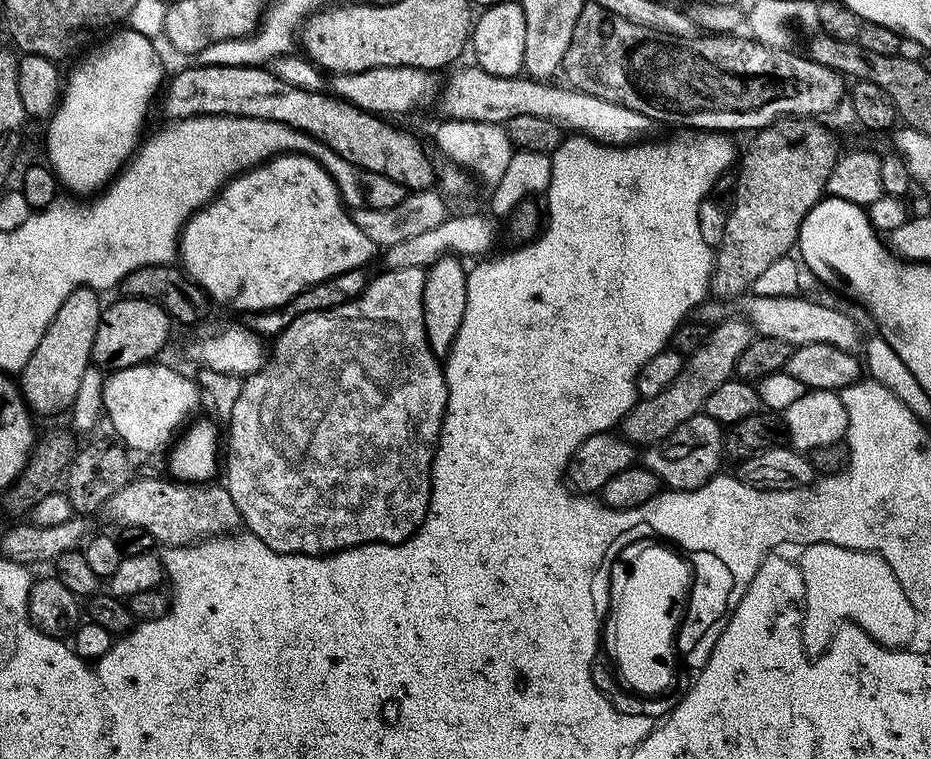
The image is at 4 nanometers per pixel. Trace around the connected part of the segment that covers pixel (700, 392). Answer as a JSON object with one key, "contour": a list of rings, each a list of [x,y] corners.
{"contour":[[[725,318],[715,325],[712,332],[705,335],[702,346],[687,353],[684,368],[663,392],[652,399],[638,402],[628,411],[622,421],[623,439],[636,446],[651,446],[674,434],[674,430],[678,430],[682,422],[703,413],[706,398],[710,398],[710,394],[714,394],[714,390],[718,390],[722,382],[729,380],[736,369],[738,354],[742,354],[742,350],[746,350],[746,346],[750,346],[754,338],[752,325],[743,318],[735,319]]]}

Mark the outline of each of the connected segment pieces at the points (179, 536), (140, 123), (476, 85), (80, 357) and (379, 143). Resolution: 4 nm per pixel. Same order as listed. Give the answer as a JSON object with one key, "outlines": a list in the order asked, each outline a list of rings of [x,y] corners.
{"outlines":[[[[148,476],[145,480],[133,478],[118,494],[111,496],[104,503],[102,516],[121,524],[124,528],[145,528],[160,546],[179,550],[185,544],[195,544],[201,540],[232,534],[241,527],[240,511],[234,506],[234,498],[230,498],[227,487],[216,485],[216,482],[177,482],[175,479],[155,480]]],[[[116,30],[112,34],[113,36],[105,44],[98,45],[69,76],[67,73],[56,110],[46,124],[48,127],[47,163],[55,172],[56,179],[65,189],[69,188],[72,191],[69,193],[72,194],[99,193],[132,159],[142,140],[140,131],[144,128],[148,107],[151,106],[155,96],[157,99],[162,88],[160,60],[156,57],[157,45],[142,34],[131,30]]],[[[457,67],[448,85],[438,96],[443,114],[450,120],[473,120],[480,123],[507,125],[510,118],[518,118],[518,114],[534,114],[534,118],[550,120],[561,129],[572,134],[588,136],[599,144],[627,146],[638,144],[649,139],[657,121],[646,114],[638,114],[626,106],[618,106],[614,102],[606,102],[602,98],[594,98],[585,92],[577,92],[571,86],[559,88],[556,82],[537,82],[527,75],[495,76],[484,68]]],[[[92,288],[74,289],[70,298],[58,306],[58,314],[54,314],[50,326],[46,326],[46,334],[42,334],[42,342],[38,342],[34,354],[30,354],[30,362],[20,369],[20,390],[29,409],[37,417],[56,416],[59,412],[67,413],[71,409],[78,395],[82,374],[93,363],[92,349],[102,311],[100,300],[101,293]]],[[[245,62],[245,64],[204,64],[201,68],[184,68],[172,81],[167,81],[166,87],[162,92],[162,100],[164,96],[164,112],[168,115],[169,121],[175,122],[178,120],[185,120],[191,116],[240,116],[242,119],[264,119],[270,122],[282,123],[288,127],[292,127],[294,130],[305,132],[306,134],[318,138],[326,146],[330,146],[330,150],[334,150],[334,154],[338,154],[342,158],[346,158],[346,162],[356,165],[357,169],[363,170],[364,172],[373,172],[374,174],[386,174],[386,178],[394,178],[394,182],[402,182],[405,189],[411,190],[412,192],[423,192],[431,189],[438,180],[438,168],[437,165],[432,165],[432,160],[428,157],[426,149],[420,145],[420,140],[416,136],[411,136],[408,132],[403,132],[400,128],[395,128],[387,119],[381,118],[372,112],[365,112],[361,108],[356,108],[353,105],[347,103],[343,99],[335,98],[333,95],[327,94],[324,96],[323,91],[311,92],[305,88],[295,88],[290,82],[286,82],[282,78],[278,78],[264,66],[253,66],[251,63]]]]}

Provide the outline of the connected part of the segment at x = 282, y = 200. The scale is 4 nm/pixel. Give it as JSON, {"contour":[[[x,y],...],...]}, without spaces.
{"contour":[[[285,152],[229,180],[185,222],[180,234],[178,260],[183,275],[196,287],[203,288],[213,305],[255,314],[281,308],[310,286],[334,278],[334,274],[364,268],[377,252],[376,244],[352,221],[326,169],[314,158]]]}

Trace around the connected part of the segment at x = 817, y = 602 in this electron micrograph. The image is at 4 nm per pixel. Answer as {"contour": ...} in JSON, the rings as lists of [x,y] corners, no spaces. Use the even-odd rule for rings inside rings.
{"contour":[[[814,543],[801,549],[798,567],[803,576],[804,607],[801,615],[800,641],[810,658],[821,655],[828,648],[833,634],[842,623],[856,624],[885,647],[888,642],[902,642],[912,632],[910,600],[902,590],[891,566],[877,552],[854,551],[833,544]]]}

